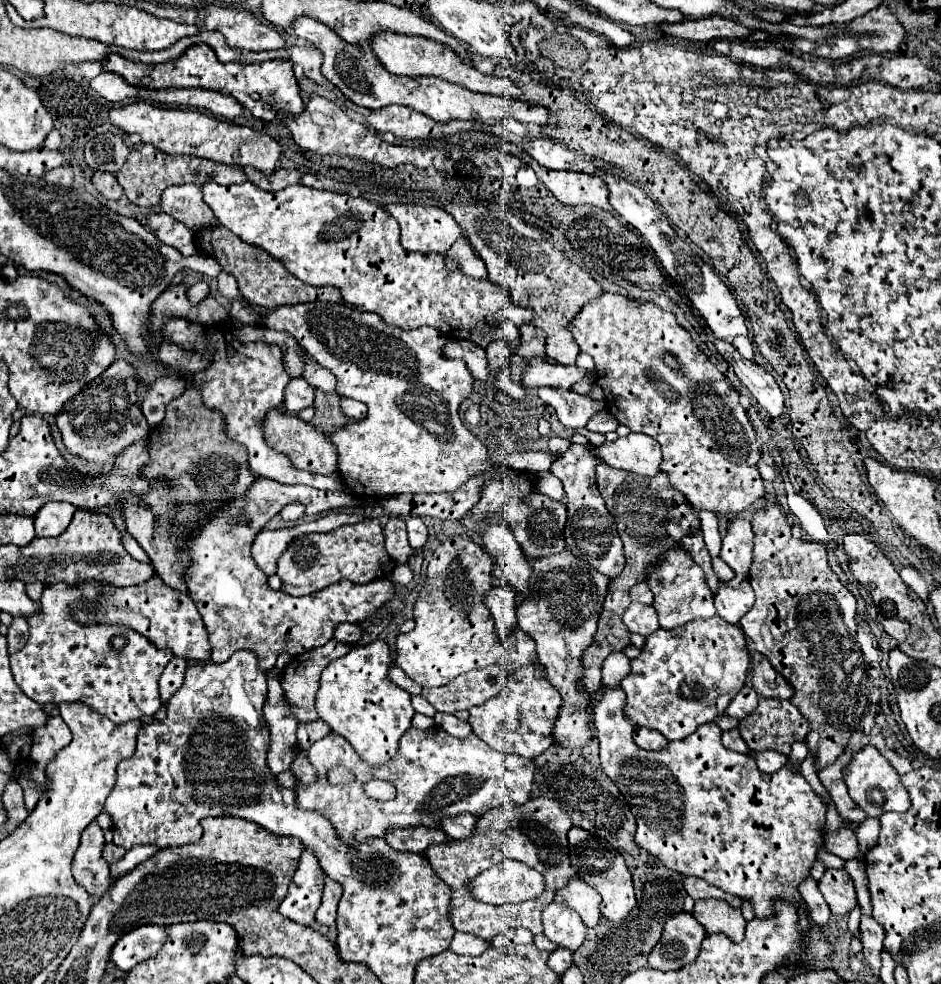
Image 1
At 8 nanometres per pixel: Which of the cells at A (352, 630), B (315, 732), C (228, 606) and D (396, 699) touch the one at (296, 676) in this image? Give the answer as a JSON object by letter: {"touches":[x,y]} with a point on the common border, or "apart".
{"A":{"touches":[342,641]},"B":{"touches":[310,721]},"C":{"touches":[312,648]},"D":{"touches":[320,677]}}

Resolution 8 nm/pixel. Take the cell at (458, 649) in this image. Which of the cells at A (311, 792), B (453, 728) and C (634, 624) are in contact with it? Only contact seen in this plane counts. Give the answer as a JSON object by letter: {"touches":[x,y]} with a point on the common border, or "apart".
{"A":{"touches":[500,750]},"B":{"touches":[470,726]},"C":"apart"}

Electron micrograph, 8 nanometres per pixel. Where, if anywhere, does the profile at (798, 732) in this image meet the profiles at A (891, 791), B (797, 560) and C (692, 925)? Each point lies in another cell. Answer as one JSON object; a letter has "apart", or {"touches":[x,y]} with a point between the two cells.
{"A":"apart","B":{"touches":[803,717]},"C":"apart"}

